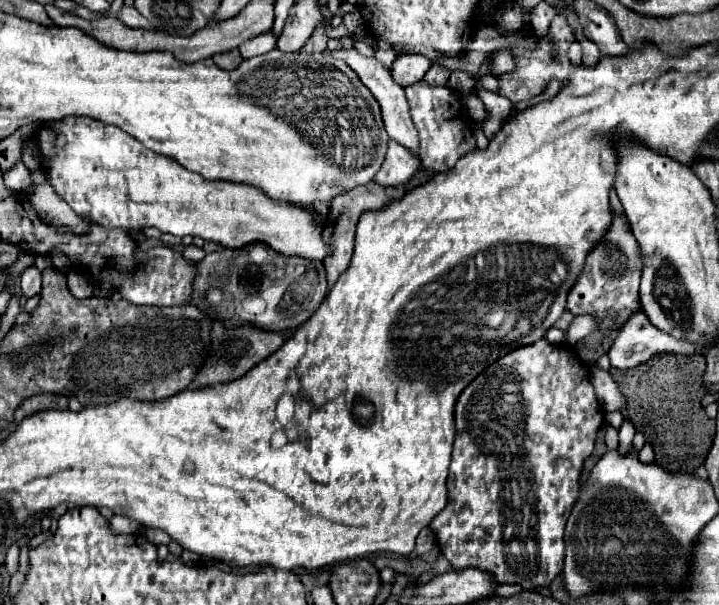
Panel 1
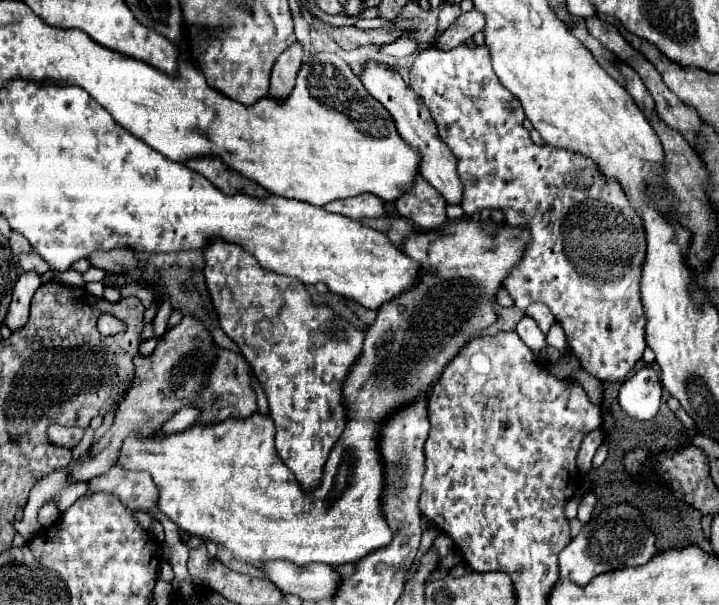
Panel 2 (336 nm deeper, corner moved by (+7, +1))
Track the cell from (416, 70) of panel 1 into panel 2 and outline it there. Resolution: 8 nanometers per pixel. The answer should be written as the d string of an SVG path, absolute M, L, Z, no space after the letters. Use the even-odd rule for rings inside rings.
M470 10L466 14L460 14L460 18L438 36L436 48L452 50L456 46L464 46L466 40L470 40L482 28L484 28L484 16L480 12Z

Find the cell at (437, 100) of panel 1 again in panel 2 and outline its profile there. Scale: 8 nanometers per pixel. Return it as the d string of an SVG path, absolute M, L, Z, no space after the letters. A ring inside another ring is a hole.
M458 46L454 50L424 50L412 64L410 88L428 106L440 138L458 160L458 176L464 186L462 208L474 214L482 208L502 208L504 220L512 226L530 226L532 242L522 262L504 280L504 288L522 312L534 304L546 304L566 334L566 342L580 358L582 368L594 378L624 380L646 348L646 316L640 302L640 272L646 256L644 226L616 180L604 178L596 164L576 152L538 146L522 126L520 102L496 78L486 46Z

